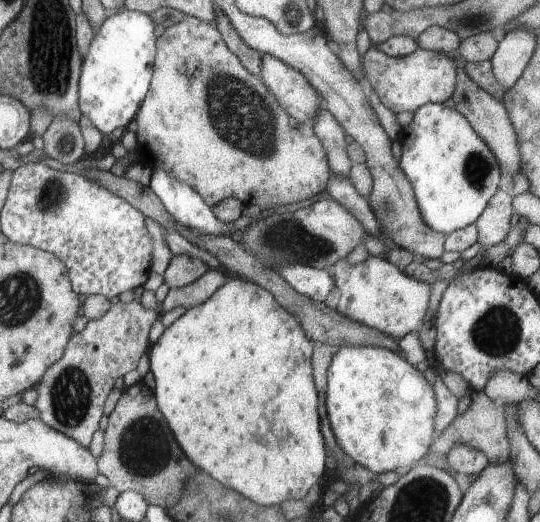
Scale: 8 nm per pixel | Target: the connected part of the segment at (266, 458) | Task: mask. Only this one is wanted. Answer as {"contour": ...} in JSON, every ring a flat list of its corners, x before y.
{"contour":[[229,276,228,282,215,292,211,299,196,307,187,309,179,319,165,329,165,332,149,349,150,371,154,376,153,391,156,395,160,411,164,413,168,425,175,433,177,442,184,453,201,472,210,474,221,484,240,492,244,497,263,506,280,505,286,500,308,500,309,488,321,478,327,466,325,458,325,442,321,436,318,392,315,390,312,354,313,341,304,331,300,321,288,309,284,309,273,293,239,276]]}

